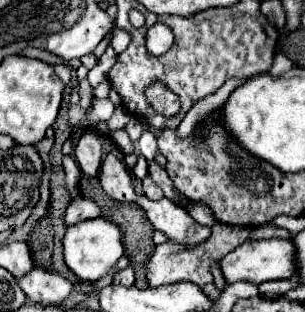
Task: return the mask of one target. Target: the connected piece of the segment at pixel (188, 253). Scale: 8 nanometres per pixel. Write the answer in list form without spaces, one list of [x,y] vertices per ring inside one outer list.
[[[216,223],[212,227],[212,235],[196,245],[194,249],[186,249],[178,243],[166,241],[162,245],[156,245],[156,251],[152,253],[148,265],[146,265],[146,277],[150,287],[160,287],[160,285],[168,285],[168,283],[180,283],[180,281],[192,281],[200,287],[204,287],[206,283],[212,283],[212,265],[218,263],[218,259],[222,259],[226,253],[230,253],[234,247],[238,247],[240,243],[244,243],[250,237],[250,227],[230,227],[228,223]]]

